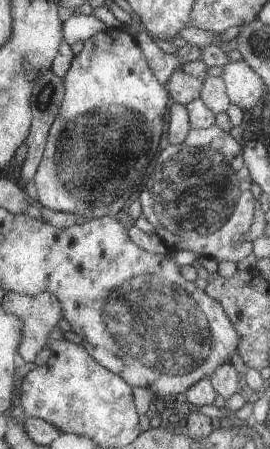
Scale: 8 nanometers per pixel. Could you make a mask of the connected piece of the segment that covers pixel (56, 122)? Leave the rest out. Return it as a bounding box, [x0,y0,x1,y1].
[33,28,167,220]

